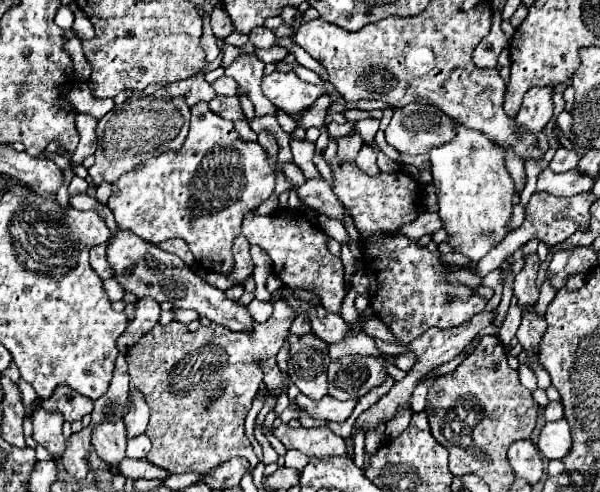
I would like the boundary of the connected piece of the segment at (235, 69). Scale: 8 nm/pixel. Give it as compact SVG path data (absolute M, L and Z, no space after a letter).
M256 54L238 56L238 58L226 68L226 76L234 78L234 80L238 82L238 86L248 92L248 96L250 96L254 108L256 108L256 116L274 114L274 112L276 112L276 106L262 94L264 62L260 62L260 60L256 58Z

